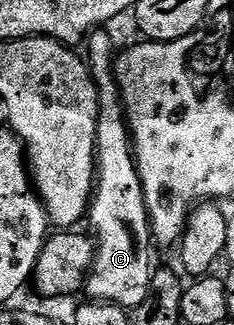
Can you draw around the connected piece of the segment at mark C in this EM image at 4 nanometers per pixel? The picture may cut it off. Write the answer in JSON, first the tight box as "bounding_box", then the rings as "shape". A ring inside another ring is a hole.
{"bounding_box":[86,29,154,309],"shape":[[[97,29],[87,36],[88,55],[86,62],[88,72],[92,75],[94,85],[98,89],[98,133],[96,134],[96,185],[92,202],[86,216],[92,222],[91,234],[94,236],[96,256],[92,269],[88,272],[86,295],[89,300],[98,303],[113,303],[125,309],[142,305],[146,301],[146,293],[150,289],[150,281],[154,264],[152,264],[152,225],[148,221],[146,197],[142,189],[140,174],[136,168],[136,157],[132,149],[132,130],[128,127],[128,114],[124,111],[124,101],[116,86],[116,57],[118,46],[107,35],[107,30]]]}

